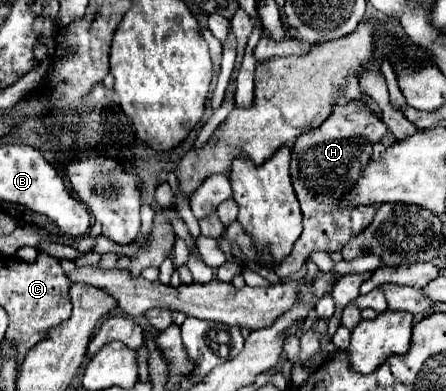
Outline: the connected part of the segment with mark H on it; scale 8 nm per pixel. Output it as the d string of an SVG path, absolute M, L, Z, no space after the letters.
M360 99L350 101L344 107L336 105L334 113L318 129L310 129L298 137L292 149L290 173L304 215L304 231L298 237L290 257L286 257L276 267L276 275L280 279L294 275L306 263L306 257L312 251L340 251L352 237L356 237L358 233L362 233L362 229L366 229L366 225L370 225L376 213L374 205L336 211L338 195L342 195L352 183L356 183L362 167L366 167L372 157L372 145L380 141L384 133L384 121L374 115Z

